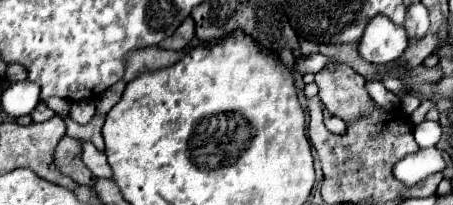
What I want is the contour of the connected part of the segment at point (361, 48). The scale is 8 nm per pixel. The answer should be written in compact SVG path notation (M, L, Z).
M374 16L358 42L358 54L372 64L388 64L398 60L406 50L408 40L402 26L396 26L388 16Z

